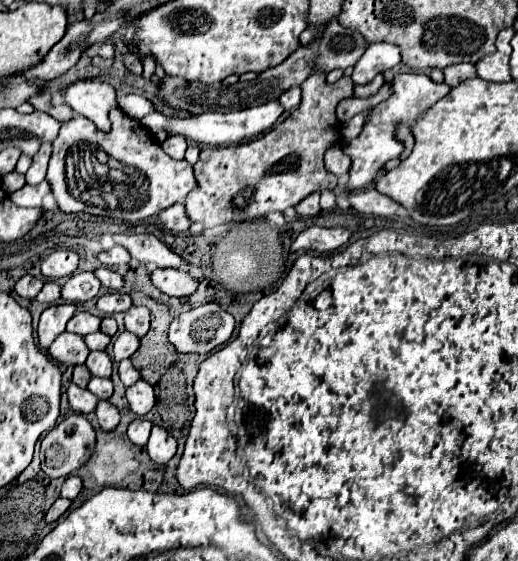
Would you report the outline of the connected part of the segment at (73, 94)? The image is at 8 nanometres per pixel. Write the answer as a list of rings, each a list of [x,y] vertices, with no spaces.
[[[80,80],[66,88],[64,102],[76,112],[92,120],[100,130],[110,126],[108,112],[110,108],[118,108],[116,92],[106,82],[96,80]]]

